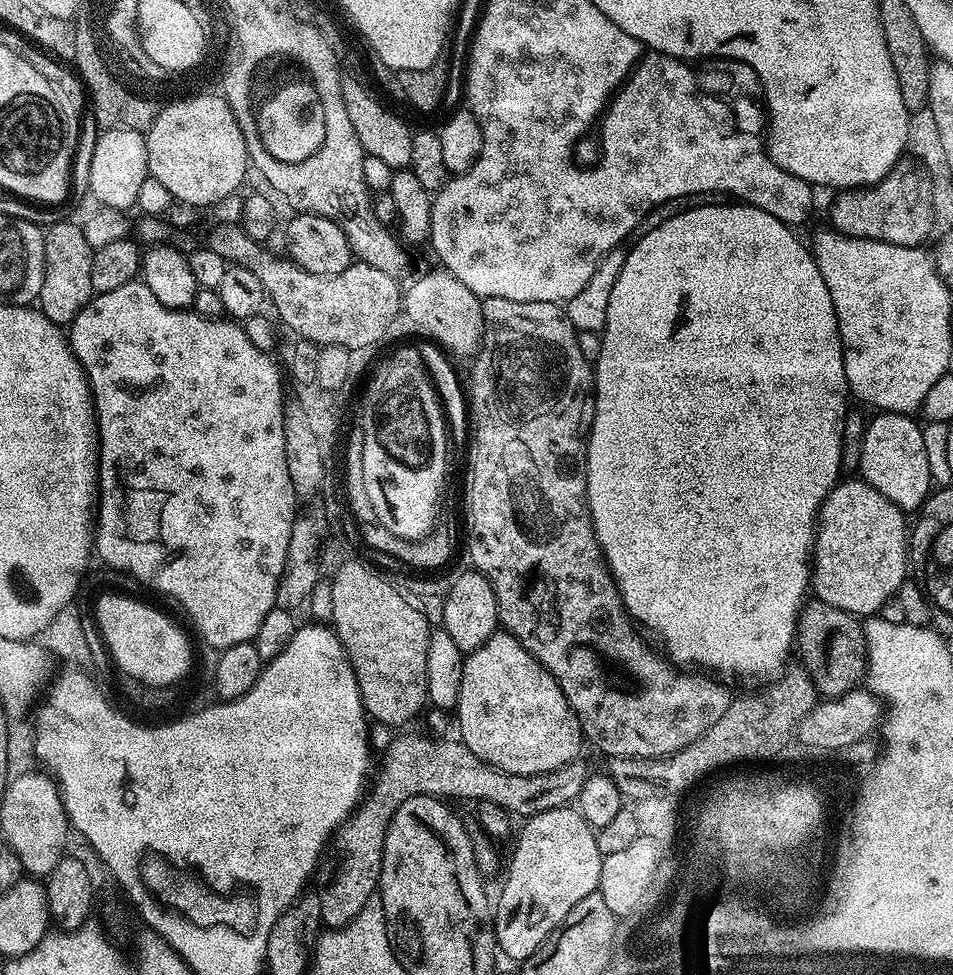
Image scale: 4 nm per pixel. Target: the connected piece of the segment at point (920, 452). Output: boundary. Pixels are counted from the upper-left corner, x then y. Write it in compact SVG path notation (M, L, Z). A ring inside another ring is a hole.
M880 412L867 421L864 439L860 442L859 475L878 494L890 498L901 510L919 509L933 491L932 460L928 457L928 444L924 432L911 415L903 412Z

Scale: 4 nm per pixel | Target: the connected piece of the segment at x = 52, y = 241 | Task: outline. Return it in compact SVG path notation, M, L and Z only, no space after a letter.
M79 223L47 225L44 232L44 277L38 301L38 311L50 322L61 326L71 325L72 319L92 299L94 293L90 282L90 266L94 249L87 241Z

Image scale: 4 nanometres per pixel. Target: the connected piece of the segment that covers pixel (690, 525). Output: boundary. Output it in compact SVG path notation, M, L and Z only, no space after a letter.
M725 202L714 206L691 208L662 222L662 226L654 226L654 230L644 232L641 240L632 249L629 247L625 251L624 265L618 274L618 282L614 282L614 290L610 290L610 306L606 310L606 326L601 335L601 354L594 363L596 413L592 419L592 430L588 434L588 457L584 467L588 515L592 518L592 528L596 532L596 541L600 543L600 551L604 553L604 562L611 573L612 583L624 601L624 611L637 625L645 624L654 635L660 636L665 650L668 651L667 659L676 666L693 664L696 668L709 668L710 671L721 672L724 676L757 676L760 680L766 679L767 676L779 677L785 671L784 663L791 652L793 655L802 609L810 592L820 508L842 476L844 415L850 407L844 347L838 330L838 318L834 314L834 302L830 302L830 290L826 290L826 282L822 282L816 257L812 255L809 245L804 245L792 232L795 231L778 218L774 218L774 214L766 214L766 210L758 210L752 204Z

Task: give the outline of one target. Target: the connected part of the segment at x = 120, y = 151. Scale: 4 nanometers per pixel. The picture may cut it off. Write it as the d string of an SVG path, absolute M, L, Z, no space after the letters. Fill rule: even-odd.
M105 128L99 135L88 160L88 188L97 205L128 210L136 204L142 182L149 176L145 133Z

